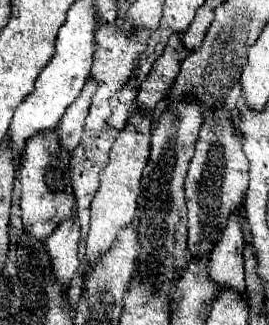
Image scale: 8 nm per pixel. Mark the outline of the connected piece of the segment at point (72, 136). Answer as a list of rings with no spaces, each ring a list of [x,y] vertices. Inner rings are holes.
[[[90,79],[86,81],[82,93],[78,95],[78,99],[66,109],[60,125],[58,125],[58,131],[60,131],[60,147],[68,153],[74,153],[74,149],[78,147],[80,143],[80,137],[82,137],[82,127],[84,127],[84,117],[88,113],[88,107],[90,107],[90,99],[92,95],[96,93],[96,83]]]

